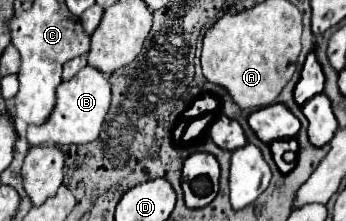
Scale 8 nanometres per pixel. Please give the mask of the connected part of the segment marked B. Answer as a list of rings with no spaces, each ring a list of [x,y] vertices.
[[[86,65],[74,79],[62,81],[62,85],[56,91],[56,107],[50,115],[50,119],[40,127],[28,127],[26,141],[28,147],[36,147],[40,143],[58,143],[58,145],[72,145],[72,143],[90,143],[98,139],[102,121],[110,109],[112,101],[112,85],[110,77],[102,73],[100,69],[94,69]]]

